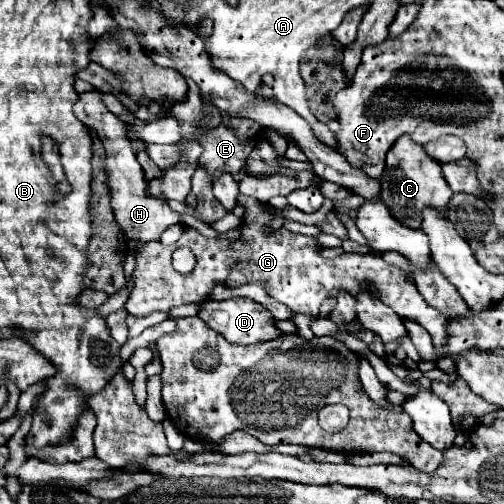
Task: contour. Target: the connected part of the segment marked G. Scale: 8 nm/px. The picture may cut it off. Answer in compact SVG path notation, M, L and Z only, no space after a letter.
M238 195L238 205L246 207L242 235L238 241L214 239L214 241L190 241L194 239L194 229L184 229L184 239L178 245L188 245L196 255L196 269L190 275L180 275L172 269L172 253L174 245L156 243L152 251L144 251L136 259L134 269L134 289L126 301L126 309L132 315L148 315L152 311L168 311L170 307L184 303L202 303L210 299L214 285L222 283L226 287L238 287L244 283L256 283L266 289L266 293L280 303L288 305L294 313L304 315L320 315L320 305L328 297L336 297L338 291L348 291L356 295L364 281L372 283L372 289L386 305L390 305L400 317L412 319L420 323L430 335L436 347L446 343L446 325L444 315L438 309L432 309L424 297L420 297L418 289L404 277L402 271L388 265L382 257L374 257L370 253L342 253L338 259L324 259L320 255L320 247L308 235L294 235L288 229L278 229L272 235L264 233L264 225L272 221L272 215L252 197Z

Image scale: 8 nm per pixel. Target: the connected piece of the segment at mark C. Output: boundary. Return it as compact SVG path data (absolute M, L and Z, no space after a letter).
M400 137L400 141L396 141L396 145L388 151L386 169L380 175L380 185L382 185L384 205L388 207L392 217L396 217L396 221L400 221L402 225L406 225L410 229L420 229L422 209L426 209L426 207L434 207L440 213L440 217L446 219L446 209L448 209L448 201L452 197L452 191L448 189L448 185L440 173L440 165L436 161L432 161L424 153L424 147L416 145L410 137Z

